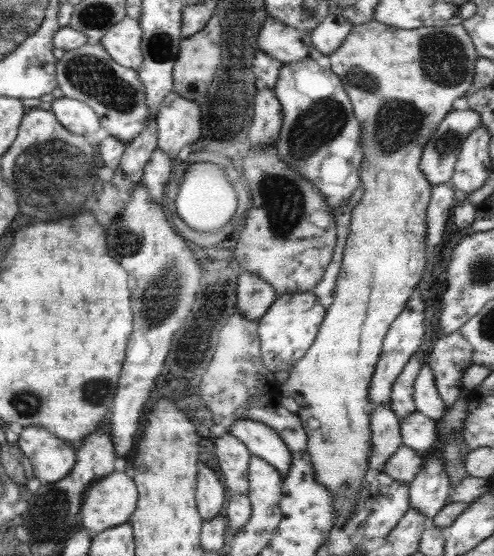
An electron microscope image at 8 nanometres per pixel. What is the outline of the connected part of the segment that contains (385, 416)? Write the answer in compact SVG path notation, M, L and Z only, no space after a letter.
M390 402L372 405L370 408L370 429L372 432L372 450L368 463L378 467L386 463L390 455L402 445L400 418L392 410Z

